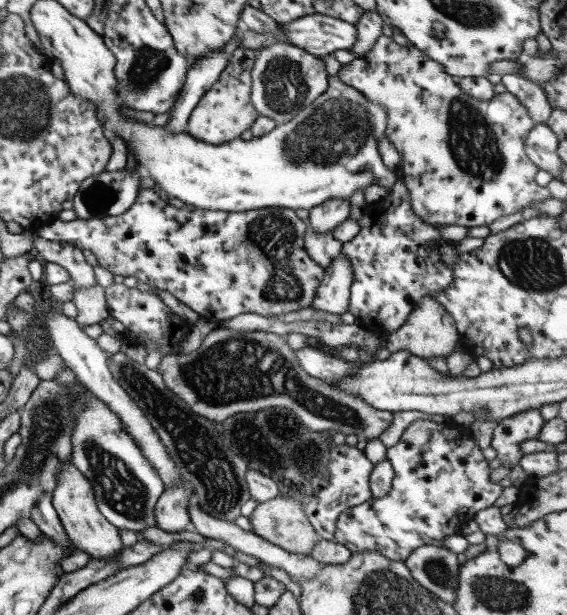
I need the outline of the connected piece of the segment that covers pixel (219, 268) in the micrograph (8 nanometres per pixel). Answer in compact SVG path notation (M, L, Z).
M153 188L140 189L138 196L136 196L136 202L118 216L109 216L100 218L90 218L90 220L75 219L69 222L65 222L56 219L52 224L48 224L44 227L38 228L38 234L46 240L56 240L56 242L66 242L77 246L79 249L84 250L87 248L91 250L99 262L99 264L106 270L109 270L114 276L134 276L140 287L145 287L147 284L150 286L156 286L160 290L167 290L175 296L182 304L186 304L188 308L191 308L194 312L198 313L200 317L208 318L220 322L222 320L232 319L238 316L238 314L244 314L248 312L254 312L260 314L260 316L273 317L282 316L290 312L299 311L301 309L311 307L311 304L316 298L318 292L318 285L322 282L325 275L325 269L316 264L310 255L304 248L304 234L306 234L306 228L308 224L300 219L294 210L291 208L278 208L278 207L266 207L259 209L252 209L244 212L228 212L217 210L204 210L197 209L195 206L187 206L186 208L176 208L167 202L164 195L158 195Z

